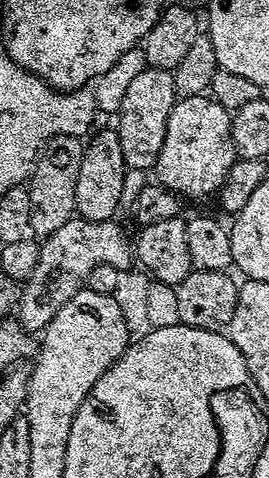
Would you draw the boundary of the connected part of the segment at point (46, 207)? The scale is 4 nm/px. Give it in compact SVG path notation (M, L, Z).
M53 135L42 147L35 159L35 166L26 182L29 195L30 232L42 239L53 235L57 227L65 227L65 223L76 216L75 191L77 189L77 171L83 158L84 142L69 135Z

